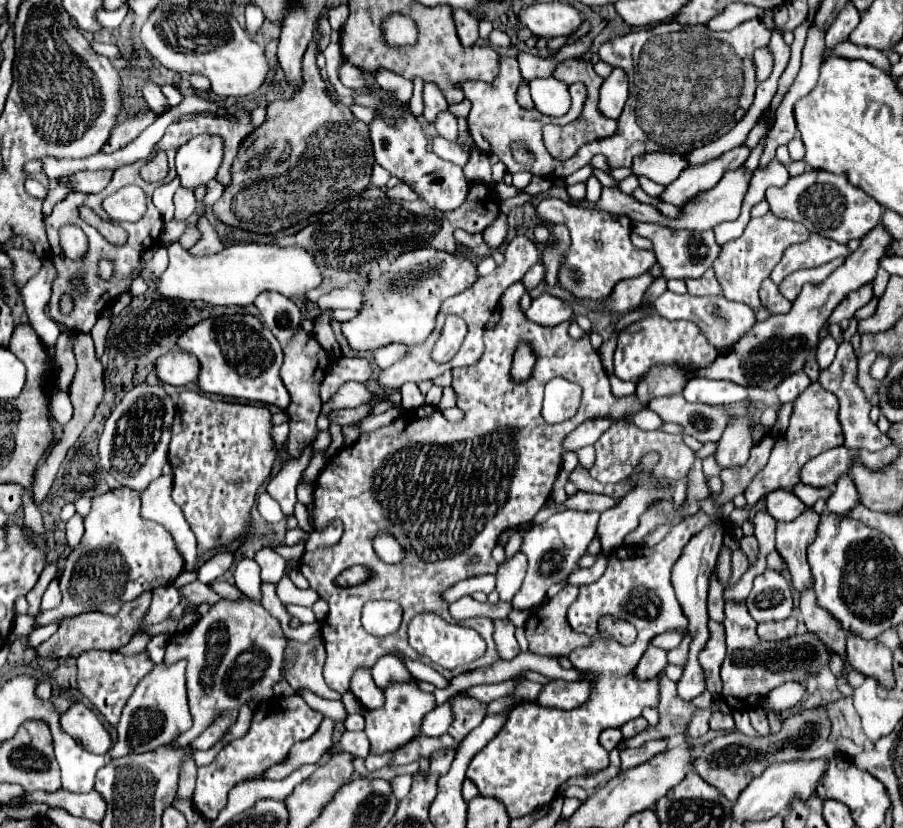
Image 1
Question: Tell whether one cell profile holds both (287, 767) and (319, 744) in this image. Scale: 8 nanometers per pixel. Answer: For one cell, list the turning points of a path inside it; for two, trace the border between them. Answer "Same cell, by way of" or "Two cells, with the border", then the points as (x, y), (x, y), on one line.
Same cell, by way of (305, 756)

